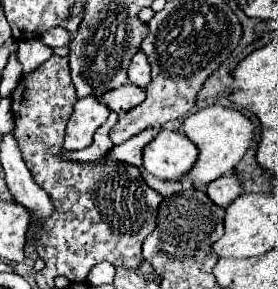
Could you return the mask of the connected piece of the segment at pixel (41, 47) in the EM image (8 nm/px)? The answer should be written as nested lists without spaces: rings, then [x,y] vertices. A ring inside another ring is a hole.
[[[39,38],[35,40],[25,40],[19,44],[17,48],[17,60],[21,64],[21,74],[35,70],[37,66],[41,66],[49,56],[51,56],[51,48],[45,46]]]

